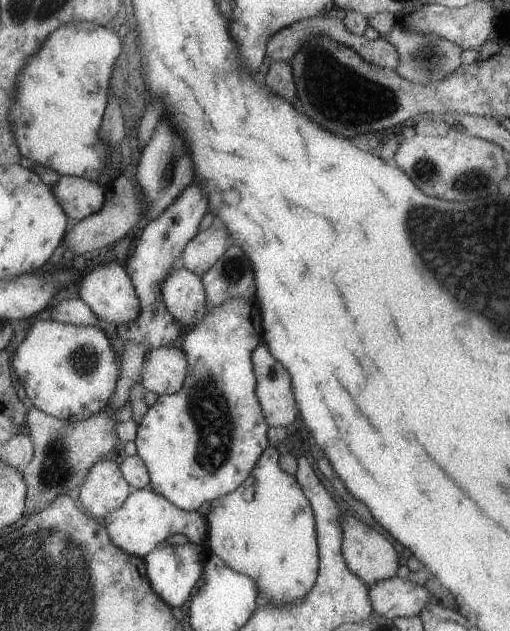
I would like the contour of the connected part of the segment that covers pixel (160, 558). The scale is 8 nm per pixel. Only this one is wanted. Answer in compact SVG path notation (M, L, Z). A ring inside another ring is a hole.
M186 542L183 545L163 544L154 546L146 553L143 557L146 566L146 575L148 575L148 581L150 581L152 589L154 589L154 593L162 601L166 601L172 607L180 607L190 597L190 593L194 589L194 583L198 581L198 577L203 572L202 550L203 544Z

